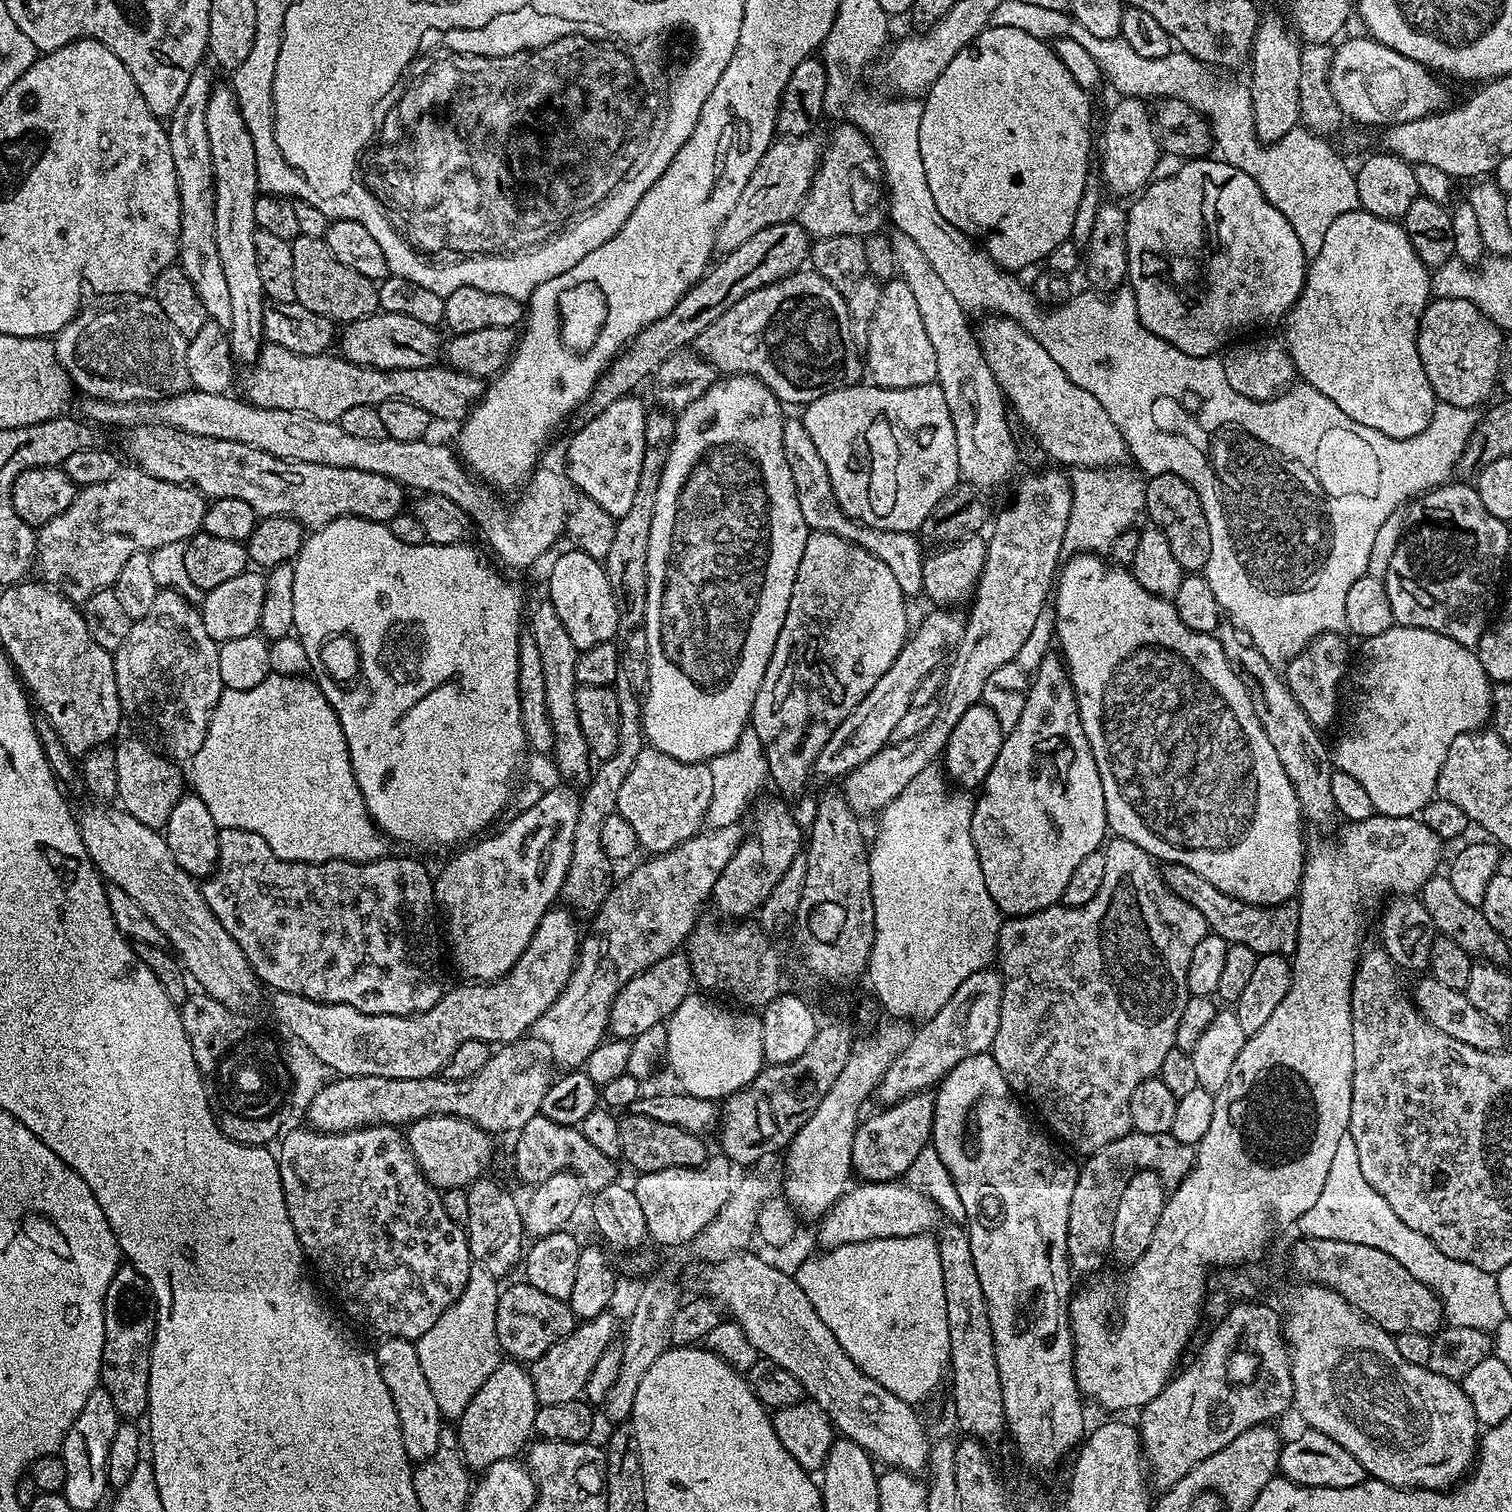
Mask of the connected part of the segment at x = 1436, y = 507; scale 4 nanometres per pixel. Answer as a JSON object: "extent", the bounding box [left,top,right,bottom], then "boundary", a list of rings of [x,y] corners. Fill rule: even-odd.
{"extent":[1390,482,1508,649],"boundary":[[[1449,482],[1415,497],[1407,505],[1404,536],[1398,542],[1398,550],[1394,550],[1391,575],[1397,576],[1397,586],[1404,588],[1408,596],[1390,595],[1393,621],[1401,628],[1421,628],[1446,634],[1446,638],[1454,638],[1454,642],[1475,649],[1482,634],[1490,627],[1488,615],[1492,607],[1494,612],[1498,604],[1500,579],[1508,560],[1508,528],[1505,521],[1494,518],[1494,514],[1482,506],[1482,498],[1478,498],[1471,483]]]}

